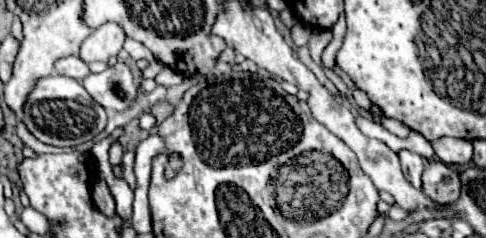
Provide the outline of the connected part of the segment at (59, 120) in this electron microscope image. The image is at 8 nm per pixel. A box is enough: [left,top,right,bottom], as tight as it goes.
[22,74,106,146]

